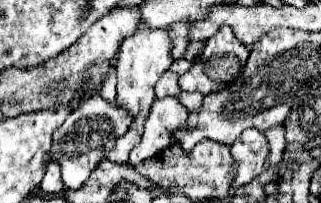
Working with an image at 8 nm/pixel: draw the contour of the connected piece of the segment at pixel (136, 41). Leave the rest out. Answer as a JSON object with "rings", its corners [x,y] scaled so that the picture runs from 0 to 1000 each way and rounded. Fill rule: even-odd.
{"rings":[[[433,148],[433,167],[414,167],[408,187],[383,197],[383,227],[364,266],[364,522],[377,522],[389,552],[414,571],[414,601],[396,640],[389,670],[364,680],[352,739],[327,759],[333,788],[358,808],[396,808],[402,798],[402,749],[439,700],[445,670],[445,611],[464,571],[470,512],[483,493],[477,433],[502,365],[533,325],[533,197],[520,177],[520,148]]]}

